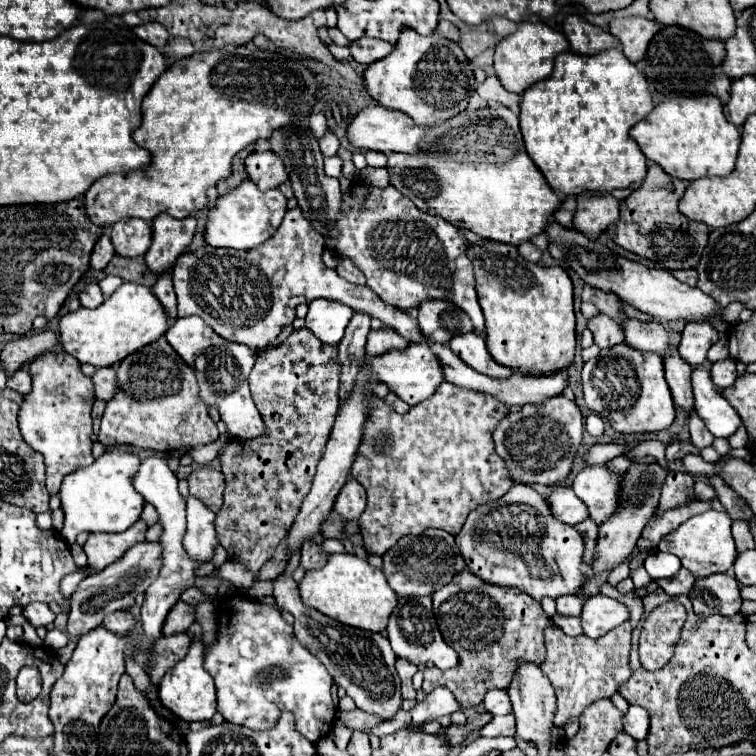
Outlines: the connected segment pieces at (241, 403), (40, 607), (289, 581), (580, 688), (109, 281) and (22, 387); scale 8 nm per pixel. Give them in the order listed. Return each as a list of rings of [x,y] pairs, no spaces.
[[[187,316],[177,318],[171,328],[165,332],[167,342],[175,348],[175,352],[195,370],[195,376],[199,380],[199,396],[207,406],[217,406],[221,412],[221,420],[227,424],[227,430],[243,440],[253,440],[255,436],[265,434],[265,424],[255,408],[255,402],[251,400],[249,392],[249,372],[257,360],[257,354],[251,352],[245,344],[223,340],[221,336],[215,336],[211,328],[199,318],[199,316]]]
[[[35,602],[35,604],[27,604],[23,608],[23,616],[29,620],[31,626],[47,626],[55,620],[55,614],[51,612],[51,608],[43,602]]]
[[[277,576],[273,580],[273,598],[279,608],[295,616],[295,638],[329,670],[335,684],[347,690],[347,696],[353,698],[355,706],[363,712],[379,716],[381,720],[391,720],[403,702],[401,682],[395,670],[395,652],[385,636],[345,626],[315,608],[309,608],[301,602],[297,592],[297,582],[291,576]]]
[[[628,620],[597,640],[585,634],[571,638],[563,634],[557,626],[549,626],[545,630],[547,658],[541,664],[541,668],[543,672],[547,672],[547,678],[551,680],[557,692],[555,726],[563,726],[569,718],[579,718],[583,708],[587,708],[595,700],[611,698],[617,692],[617,688],[629,680],[631,676],[629,650],[631,650],[632,631],[633,626]]]
[[[105,276],[105,278],[99,282],[99,286],[101,286],[105,298],[109,298],[121,284],[123,284],[123,280],[121,280],[119,276]]]
[[[17,370],[13,376],[7,378],[7,386],[25,396],[27,392],[31,392],[31,376],[25,370]]]

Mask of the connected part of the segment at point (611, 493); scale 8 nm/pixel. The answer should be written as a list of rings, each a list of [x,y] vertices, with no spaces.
[[[595,466],[595,468],[585,468],[581,470],[575,480],[573,480],[573,490],[575,494],[587,504],[589,508],[589,518],[595,522],[595,524],[605,524],[615,512],[617,512],[617,506],[619,506],[619,480],[623,480],[623,474],[621,476],[615,476],[615,472],[611,472],[607,466]]]

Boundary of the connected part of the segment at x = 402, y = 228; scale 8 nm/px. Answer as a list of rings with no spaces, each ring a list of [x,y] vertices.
[[[353,182],[351,190],[343,194],[339,224],[327,236],[325,246],[349,258],[365,274],[367,286],[383,302],[409,310],[425,300],[449,300],[471,316],[477,332],[483,332],[485,320],[477,302],[473,264],[467,256],[469,242],[447,220],[417,210],[391,184],[387,188],[375,188]]]

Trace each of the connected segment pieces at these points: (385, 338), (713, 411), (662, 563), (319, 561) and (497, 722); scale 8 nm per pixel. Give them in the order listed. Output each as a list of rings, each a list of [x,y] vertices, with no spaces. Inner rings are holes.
[[[383,326],[379,330],[371,330],[367,336],[367,354],[371,356],[379,356],[385,354],[389,350],[403,350],[407,348],[407,340],[401,338],[395,330],[391,330],[389,326]]]
[[[695,366],[691,382],[695,410],[709,428],[709,432],[717,438],[729,438],[731,434],[735,434],[735,430],[741,426],[741,418],[735,408],[723,396],[719,396],[719,392],[715,392],[711,374],[705,368]]]
[[[655,550],[655,552],[649,552],[645,558],[645,570],[649,572],[649,576],[653,580],[671,578],[679,572],[679,568],[681,568],[681,562],[673,554],[663,554],[663,552]]]
[[[307,542],[301,548],[301,566],[305,570],[313,570],[313,568],[321,568],[327,562],[327,552],[323,552],[323,546],[317,542]]]
[[[493,716],[493,720],[479,730],[481,736],[485,738],[495,738],[495,736],[515,736],[515,716]]]

